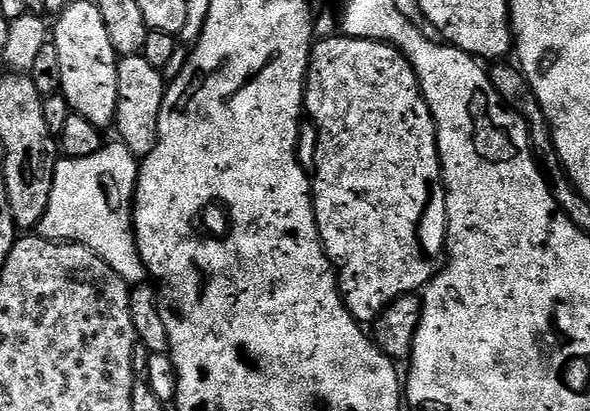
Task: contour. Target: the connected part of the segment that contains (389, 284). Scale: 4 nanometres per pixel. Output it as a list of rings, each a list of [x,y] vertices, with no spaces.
[[[327,36],[322,39],[324,42],[316,41],[311,48],[311,60],[307,63],[307,85],[303,91],[303,105],[306,117],[311,117],[311,122],[315,125],[315,134],[319,139],[315,142],[315,174],[313,170],[313,201],[315,204],[315,219],[319,229],[319,238],[323,241],[323,251],[327,254],[327,259],[331,261],[331,267],[335,269],[335,278],[339,281],[339,295],[343,298],[345,308],[355,317],[355,321],[360,324],[374,323],[381,311],[393,300],[397,300],[406,294],[414,294],[422,291],[427,283],[435,277],[445,258],[445,247],[447,245],[447,193],[443,190],[443,170],[439,167],[439,141],[435,138],[435,121],[431,115],[431,110],[427,107],[427,101],[423,98],[423,93],[419,87],[419,77],[413,72],[411,65],[407,63],[402,52],[393,46],[388,46],[385,42],[370,42],[368,38],[348,38],[346,36]]]

